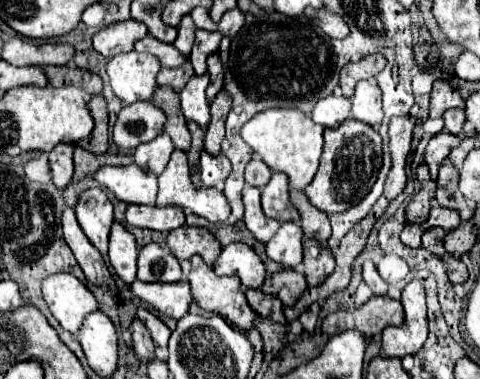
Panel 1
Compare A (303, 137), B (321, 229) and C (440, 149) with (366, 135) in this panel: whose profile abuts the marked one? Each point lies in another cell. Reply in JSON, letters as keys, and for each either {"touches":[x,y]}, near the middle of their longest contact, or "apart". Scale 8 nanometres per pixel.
{"A":{"touches":[319,158]},"B":{"touches":[313,204]},"C":"apart"}

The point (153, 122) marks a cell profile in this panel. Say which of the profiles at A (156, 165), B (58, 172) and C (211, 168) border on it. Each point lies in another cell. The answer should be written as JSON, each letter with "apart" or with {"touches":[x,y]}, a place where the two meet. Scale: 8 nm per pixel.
{"A":{"touches":[148,142]},"B":"apart","C":"apart"}

